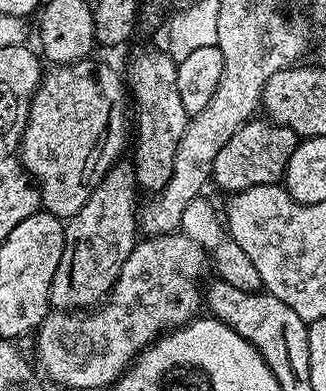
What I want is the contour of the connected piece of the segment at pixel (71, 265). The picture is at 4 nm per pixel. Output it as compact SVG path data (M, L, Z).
M119 161L110 167L81 209L65 220L64 257L60 257L56 277L52 277L51 308L59 311L93 309L110 294L116 277L120 277L120 269L124 269L124 261L128 261L128 253L132 253L140 239L138 195L140 188L133 162Z

